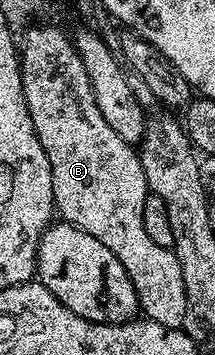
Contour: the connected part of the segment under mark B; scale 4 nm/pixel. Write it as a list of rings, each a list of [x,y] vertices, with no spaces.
[[[34,26],[26,31],[27,39],[21,42],[23,91],[37,140],[41,140],[41,148],[45,148],[45,156],[49,156],[58,217],[81,228],[81,232],[89,232],[89,236],[97,236],[97,240],[101,240],[101,244],[105,244],[105,248],[109,248],[109,252],[121,260],[125,272],[129,272],[140,311],[150,321],[170,330],[178,330],[184,325],[183,321],[186,323],[189,318],[185,280],[181,276],[181,264],[177,264],[174,249],[161,248],[161,244],[156,244],[149,237],[149,232],[145,232],[143,217],[149,191],[140,155],[136,147],[121,140],[121,136],[109,128],[105,116],[101,116],[101,108],[97,108],[93,96],[93,84],[89,84],[85,64],[69,34],[55,26]]]

